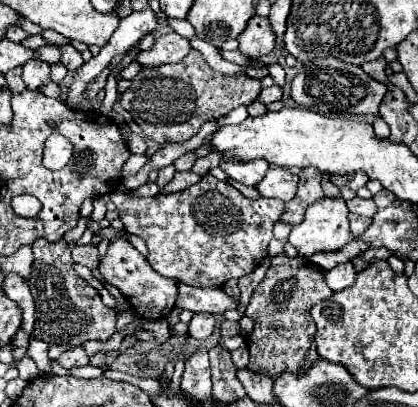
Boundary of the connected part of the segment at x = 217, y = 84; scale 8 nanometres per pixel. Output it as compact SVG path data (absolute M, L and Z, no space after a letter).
M191 50L181 62L177 64L165 64L165 66L153 66L153 70L141 70L135 78L133 78L133 86L129 86L119 102L121 106L133 116L135 124L157 144L165 144L165 142L185 142L189 140L193 134L199 132L201 124L213 116L225 116L227 112L231 112L233 108L241 106L241 104L251 104L261 92L261 84L255 78L249 76L227 76L227 74L219 74L215 70L211 70L203 56L197 50Z

